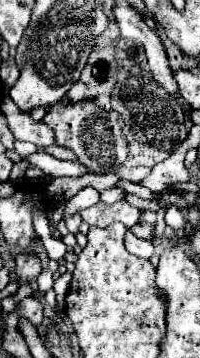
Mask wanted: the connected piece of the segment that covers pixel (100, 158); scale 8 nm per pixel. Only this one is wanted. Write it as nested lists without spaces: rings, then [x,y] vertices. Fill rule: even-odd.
[[[81,101],[81,103],[57,103],[53,109],[47,111],[43,119],[57,137],[59,147],[71,149],[77,155],[77,161],[89,167],[93,173],[109,173],[115,171],[127,159],[127,139],[119,127],[117,113],[105,111],[95,101]]]

